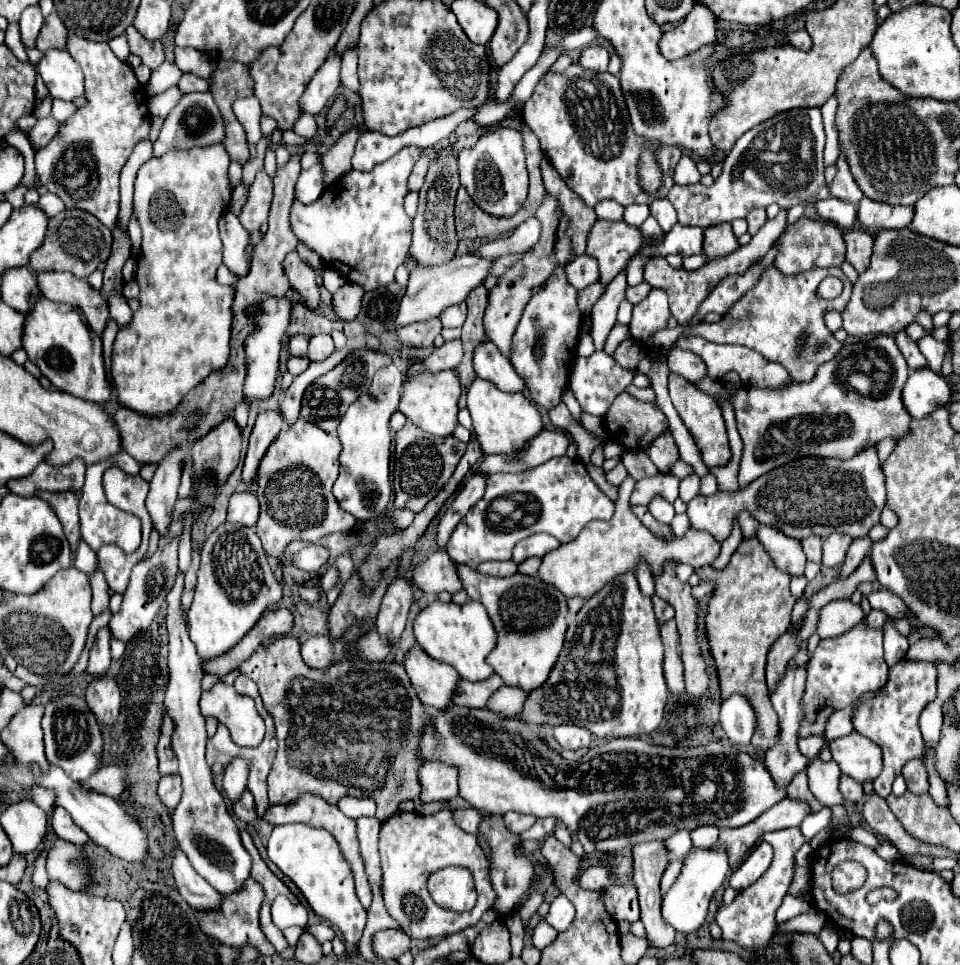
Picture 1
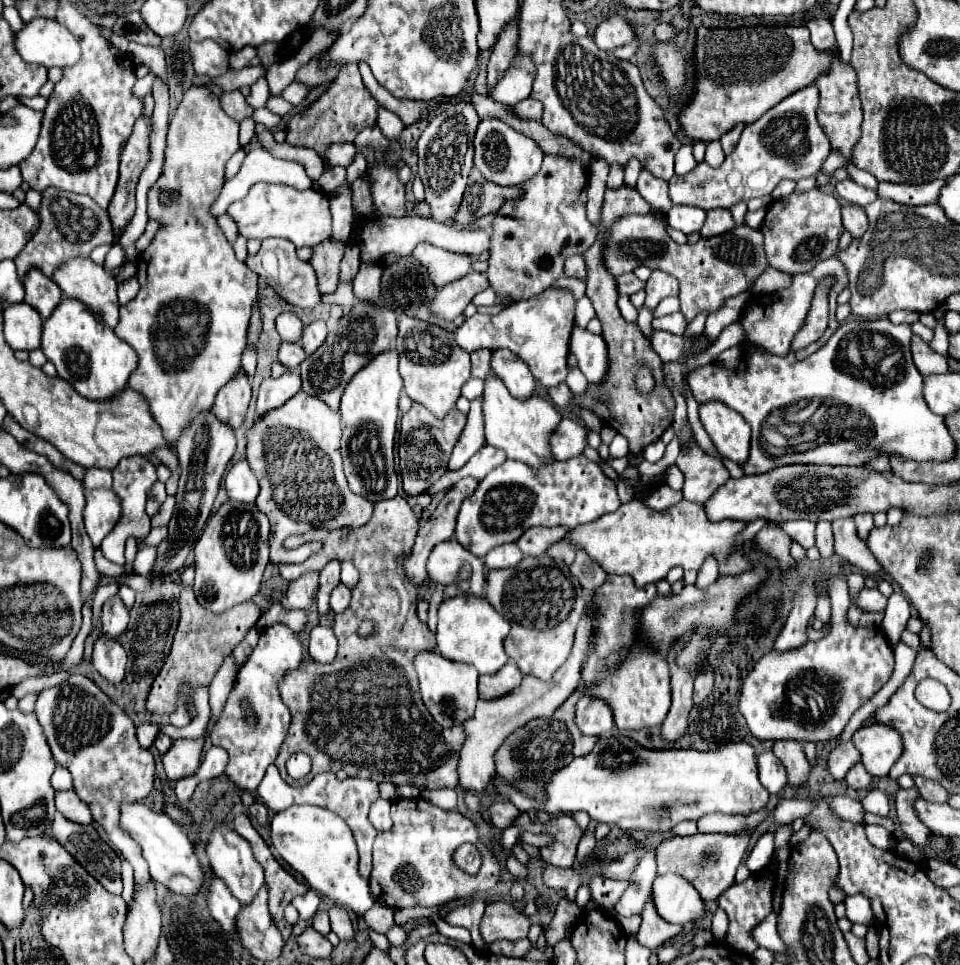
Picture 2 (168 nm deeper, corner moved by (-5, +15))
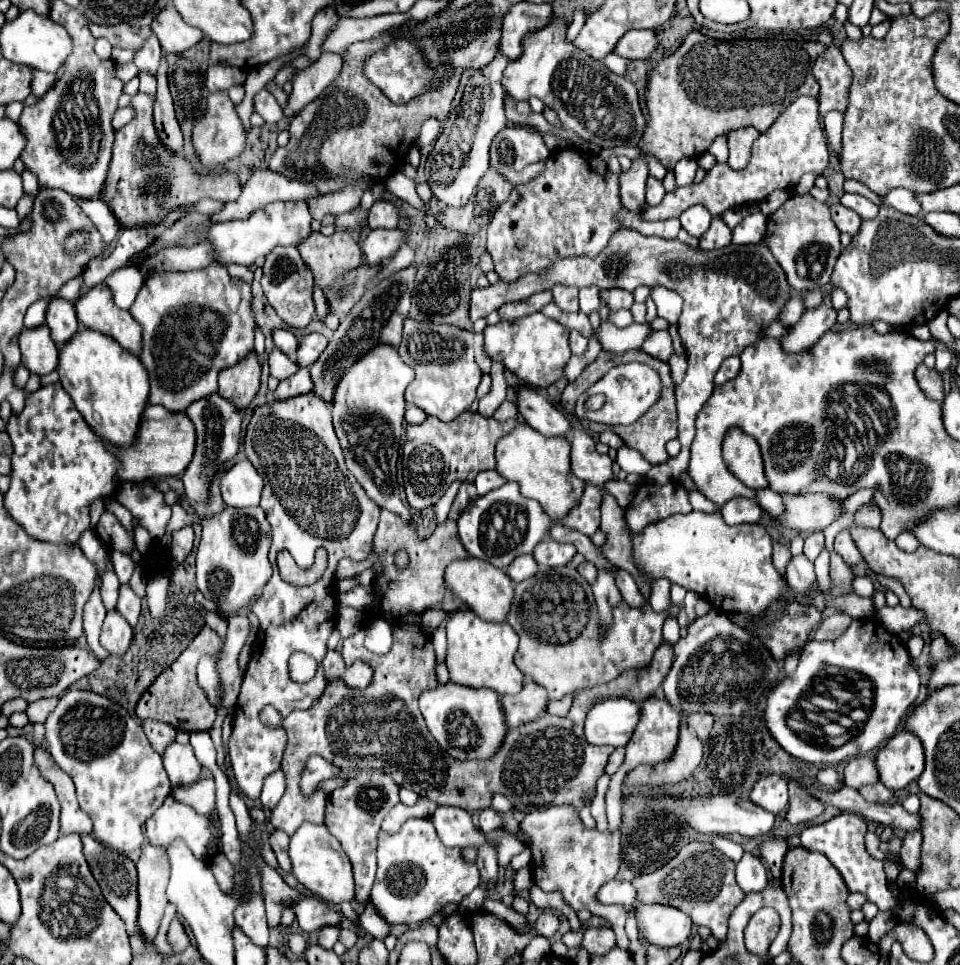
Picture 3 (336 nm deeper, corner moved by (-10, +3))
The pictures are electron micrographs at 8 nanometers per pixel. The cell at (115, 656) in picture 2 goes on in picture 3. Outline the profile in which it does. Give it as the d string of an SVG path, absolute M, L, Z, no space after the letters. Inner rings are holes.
M117 609L107 611L103 633L101 633L101 645L111 651L111 655L123 655L129 647L129 641L133 637L131 625L119 615Z

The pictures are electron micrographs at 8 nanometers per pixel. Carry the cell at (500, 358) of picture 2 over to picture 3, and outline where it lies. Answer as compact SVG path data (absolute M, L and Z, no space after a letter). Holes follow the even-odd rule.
M519 387L517 389L517 407L525 421L539 433L547 437L563 437L569 433L571 423L563 411L553 407L543 395L533 389Z

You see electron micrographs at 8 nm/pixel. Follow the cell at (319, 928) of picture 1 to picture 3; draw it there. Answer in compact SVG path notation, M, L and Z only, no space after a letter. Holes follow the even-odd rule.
M323 927L319 931L319 945L323 949L331 949L339 939L339 933L341 933L341 927Z

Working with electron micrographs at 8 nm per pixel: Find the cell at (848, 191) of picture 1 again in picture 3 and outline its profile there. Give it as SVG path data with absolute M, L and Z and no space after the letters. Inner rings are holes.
M829 45L827 51L817 59L813 75L821 85L819 91L819 113L825 117L827 111L837 109L845 111L851 87L851 69L847 67L841 51L835 45Z

